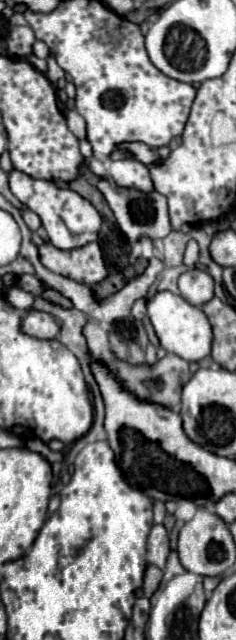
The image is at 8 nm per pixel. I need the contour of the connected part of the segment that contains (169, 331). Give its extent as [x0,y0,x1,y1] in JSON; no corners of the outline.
[148,291,212,361]

